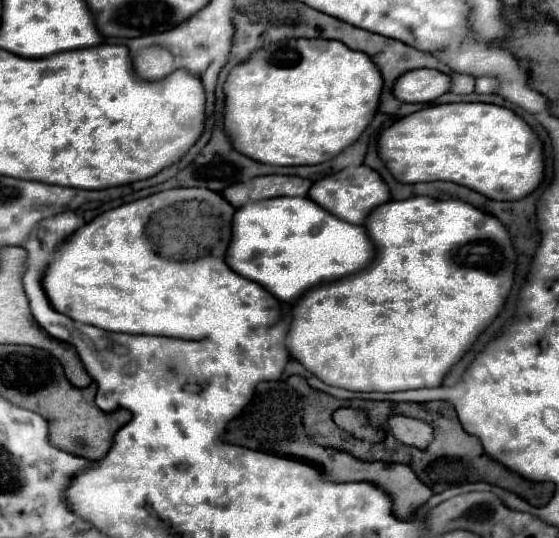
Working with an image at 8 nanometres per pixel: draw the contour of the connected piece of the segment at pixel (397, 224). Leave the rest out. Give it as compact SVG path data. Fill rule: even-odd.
M411 197L379 205L369 213L365 231L375 245L375 257L369 267L341 277L341 281L317 285L297 305L291 305L291 327L285 347L293 359L323 383L347 391L439 387L447 371L497 317L511 291L515 251L509 233L497 217L465 201L437 201L431 197Z

